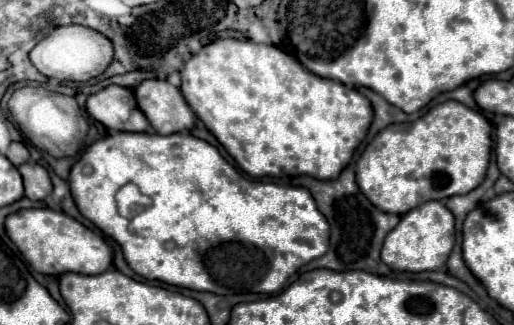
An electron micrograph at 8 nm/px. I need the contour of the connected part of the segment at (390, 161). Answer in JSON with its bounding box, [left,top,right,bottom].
[356,101,492,215]

